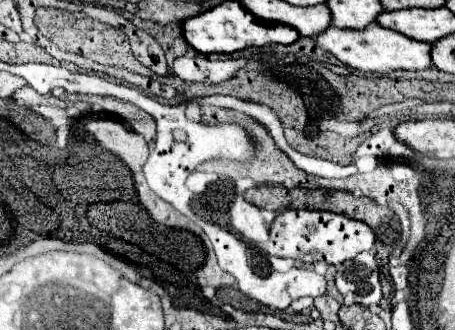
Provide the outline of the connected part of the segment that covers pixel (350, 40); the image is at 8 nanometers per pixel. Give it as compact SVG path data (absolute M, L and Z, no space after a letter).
M376 22L368 24L366 30L342 30L330 26L328 30L316 36L316 46L336 56L342 64L356 68L360 72L388 72L388 70L424 70L432 66L430 44L412 40L400 32L378 26Z

